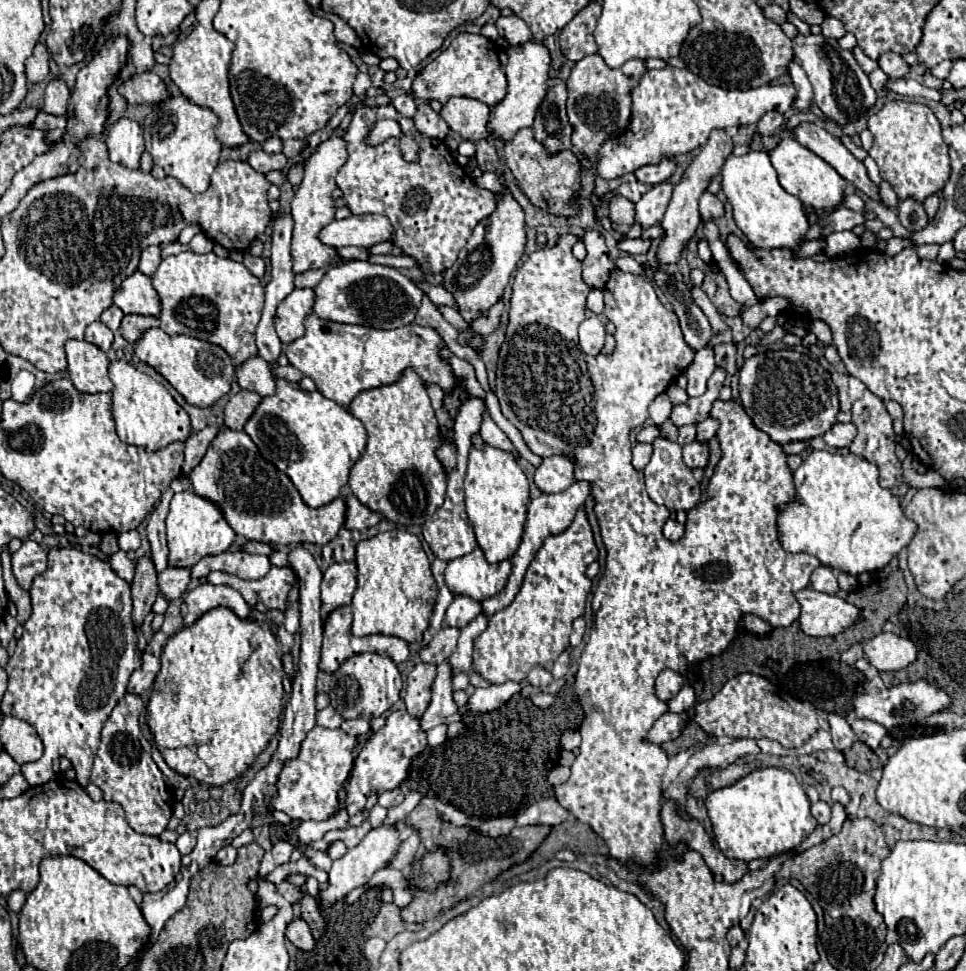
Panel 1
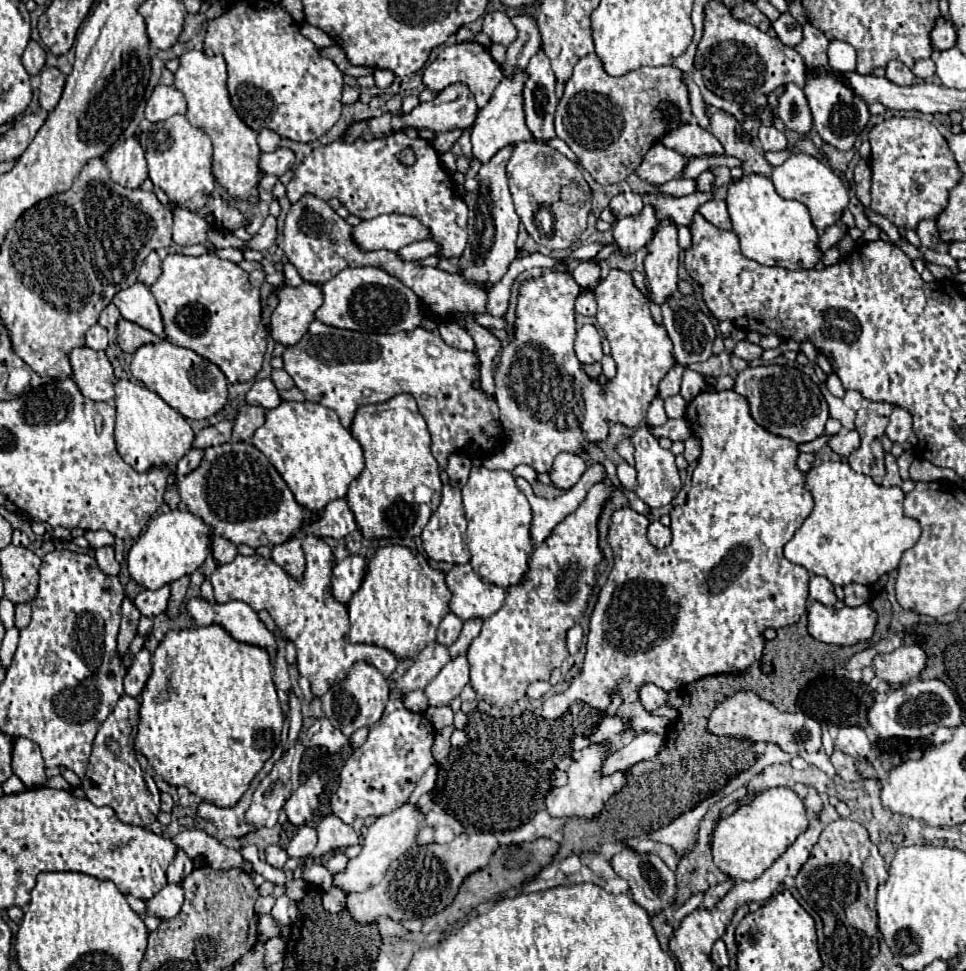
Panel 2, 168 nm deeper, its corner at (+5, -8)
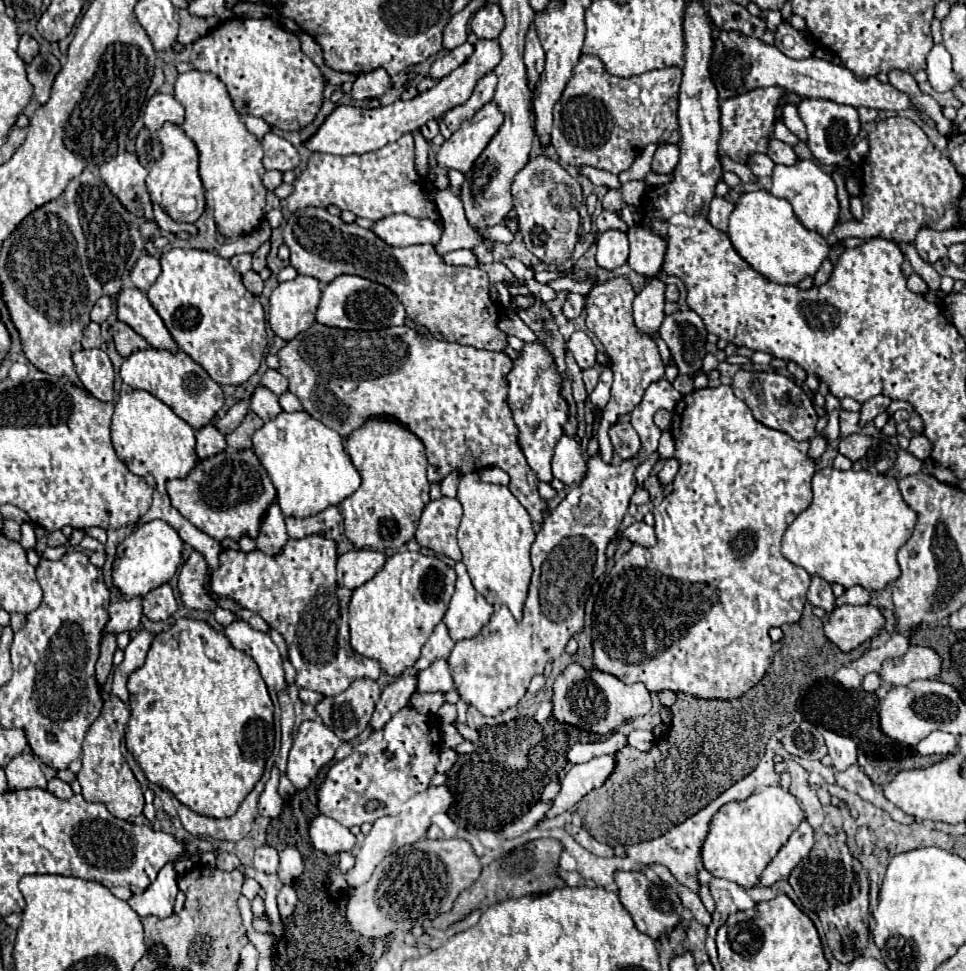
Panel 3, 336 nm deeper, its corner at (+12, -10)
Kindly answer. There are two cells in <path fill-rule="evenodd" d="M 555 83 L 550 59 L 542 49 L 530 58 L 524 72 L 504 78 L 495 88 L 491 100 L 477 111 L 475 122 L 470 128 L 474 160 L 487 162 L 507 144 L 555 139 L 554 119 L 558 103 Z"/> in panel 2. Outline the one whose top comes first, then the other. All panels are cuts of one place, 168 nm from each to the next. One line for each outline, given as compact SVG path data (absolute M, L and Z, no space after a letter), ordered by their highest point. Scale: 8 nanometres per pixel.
M540 49L527 63L527 80L523 88L525 124L540 141L555 139L555 73L546 52Z
M517 72L511 77L506 77L493 92L491 100L486 106L477 111L475 122L470 128L471 154L474 160L487 162L503 148L504 145L518 142L538 141L525 124L525 112L523 108L523 88L527 80L527 72Z

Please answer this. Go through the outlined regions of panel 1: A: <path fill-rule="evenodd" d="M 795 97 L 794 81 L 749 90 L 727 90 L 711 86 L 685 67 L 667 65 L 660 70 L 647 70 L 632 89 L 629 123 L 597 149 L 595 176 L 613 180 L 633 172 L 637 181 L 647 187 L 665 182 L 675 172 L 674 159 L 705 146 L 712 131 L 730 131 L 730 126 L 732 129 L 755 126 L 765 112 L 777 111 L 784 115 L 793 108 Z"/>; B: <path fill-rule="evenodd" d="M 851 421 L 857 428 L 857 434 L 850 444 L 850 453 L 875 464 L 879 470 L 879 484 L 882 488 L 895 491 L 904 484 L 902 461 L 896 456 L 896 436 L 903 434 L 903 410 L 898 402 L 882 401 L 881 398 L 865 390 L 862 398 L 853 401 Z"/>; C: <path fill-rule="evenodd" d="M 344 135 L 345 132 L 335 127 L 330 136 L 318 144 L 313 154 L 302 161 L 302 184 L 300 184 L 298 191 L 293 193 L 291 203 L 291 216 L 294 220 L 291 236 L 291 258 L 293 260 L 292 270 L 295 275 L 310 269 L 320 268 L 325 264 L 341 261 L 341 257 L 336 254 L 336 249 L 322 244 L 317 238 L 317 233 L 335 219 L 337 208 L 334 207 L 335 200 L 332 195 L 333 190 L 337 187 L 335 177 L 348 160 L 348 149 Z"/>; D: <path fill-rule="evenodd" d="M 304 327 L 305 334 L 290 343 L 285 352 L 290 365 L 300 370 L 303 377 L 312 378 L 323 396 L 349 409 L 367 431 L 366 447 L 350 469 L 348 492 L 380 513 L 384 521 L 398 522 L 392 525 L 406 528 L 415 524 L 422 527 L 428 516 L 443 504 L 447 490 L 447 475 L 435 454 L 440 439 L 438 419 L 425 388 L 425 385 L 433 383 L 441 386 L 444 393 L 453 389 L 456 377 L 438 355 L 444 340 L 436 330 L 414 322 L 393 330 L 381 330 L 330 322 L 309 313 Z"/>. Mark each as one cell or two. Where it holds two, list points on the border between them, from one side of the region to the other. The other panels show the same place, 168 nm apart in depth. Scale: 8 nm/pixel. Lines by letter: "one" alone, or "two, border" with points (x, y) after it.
A: two, border (673, 159), (663, 158), (658, 163), (648, 163), (640, 166), (634, 172)
B: two, border (883, 401), (885, 410), (892, 421), (892, 429), (896, 435)
C: one
D: two, border (424, 385), (413, 369), (408, 367), (391, 383), (360, 391), (349, 402), (349, 408)

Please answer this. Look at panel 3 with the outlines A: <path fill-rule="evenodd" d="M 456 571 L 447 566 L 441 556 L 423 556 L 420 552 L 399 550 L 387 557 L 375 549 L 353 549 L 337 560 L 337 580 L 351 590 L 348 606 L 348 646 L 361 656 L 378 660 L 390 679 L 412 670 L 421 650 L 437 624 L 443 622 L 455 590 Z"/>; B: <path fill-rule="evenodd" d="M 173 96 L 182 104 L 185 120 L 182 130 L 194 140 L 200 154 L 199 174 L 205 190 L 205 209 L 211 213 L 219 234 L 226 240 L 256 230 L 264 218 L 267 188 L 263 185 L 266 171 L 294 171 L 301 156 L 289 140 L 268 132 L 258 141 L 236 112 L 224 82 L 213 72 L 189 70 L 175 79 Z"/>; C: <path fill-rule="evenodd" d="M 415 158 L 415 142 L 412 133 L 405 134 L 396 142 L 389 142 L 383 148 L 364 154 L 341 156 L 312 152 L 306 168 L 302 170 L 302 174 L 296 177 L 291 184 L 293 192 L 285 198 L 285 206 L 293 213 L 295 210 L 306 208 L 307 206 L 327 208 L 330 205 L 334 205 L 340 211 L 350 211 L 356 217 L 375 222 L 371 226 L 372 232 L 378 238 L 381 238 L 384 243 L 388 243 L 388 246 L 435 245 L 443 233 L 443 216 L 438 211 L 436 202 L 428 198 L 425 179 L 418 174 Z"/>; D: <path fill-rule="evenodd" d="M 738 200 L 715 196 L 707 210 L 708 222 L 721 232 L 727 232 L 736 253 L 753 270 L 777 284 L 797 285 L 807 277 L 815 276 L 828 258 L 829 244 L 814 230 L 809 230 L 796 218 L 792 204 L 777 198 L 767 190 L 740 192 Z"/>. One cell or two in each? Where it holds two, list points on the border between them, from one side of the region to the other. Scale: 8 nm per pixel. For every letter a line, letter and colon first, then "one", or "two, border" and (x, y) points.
A: two, border (387, 557), (369, 579), (351, 591)
B: two, border (261, 141), (260, 144), (263, 152), (262, 165), (266, 170)
C: two, border (375, 222), (390, 213), (403, 212), (414, 217), (431, 219), (442, 227)
D: two, border (734, 200), (733, 208), (728, 217), (727, 231)

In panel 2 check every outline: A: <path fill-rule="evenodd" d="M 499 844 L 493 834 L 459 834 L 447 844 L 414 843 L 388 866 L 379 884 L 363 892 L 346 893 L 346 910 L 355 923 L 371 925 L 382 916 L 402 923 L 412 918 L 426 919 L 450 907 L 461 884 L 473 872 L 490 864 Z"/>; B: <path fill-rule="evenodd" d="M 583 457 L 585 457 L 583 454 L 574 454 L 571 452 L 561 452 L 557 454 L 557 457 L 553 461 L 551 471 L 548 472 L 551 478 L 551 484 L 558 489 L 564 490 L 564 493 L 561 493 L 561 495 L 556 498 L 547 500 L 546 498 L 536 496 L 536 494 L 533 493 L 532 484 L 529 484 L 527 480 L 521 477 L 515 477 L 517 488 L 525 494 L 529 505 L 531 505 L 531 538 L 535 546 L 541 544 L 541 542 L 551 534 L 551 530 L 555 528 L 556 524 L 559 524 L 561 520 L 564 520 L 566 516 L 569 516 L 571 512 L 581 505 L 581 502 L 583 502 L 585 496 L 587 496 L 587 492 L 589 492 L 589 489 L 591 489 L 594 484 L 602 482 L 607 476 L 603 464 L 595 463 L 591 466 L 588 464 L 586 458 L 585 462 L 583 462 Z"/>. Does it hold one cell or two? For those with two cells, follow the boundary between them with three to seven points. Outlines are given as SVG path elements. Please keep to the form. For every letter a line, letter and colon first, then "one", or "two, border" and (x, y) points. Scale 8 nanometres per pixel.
A: one
B: two, border (588, 464), (576, 482), (564, 491)

